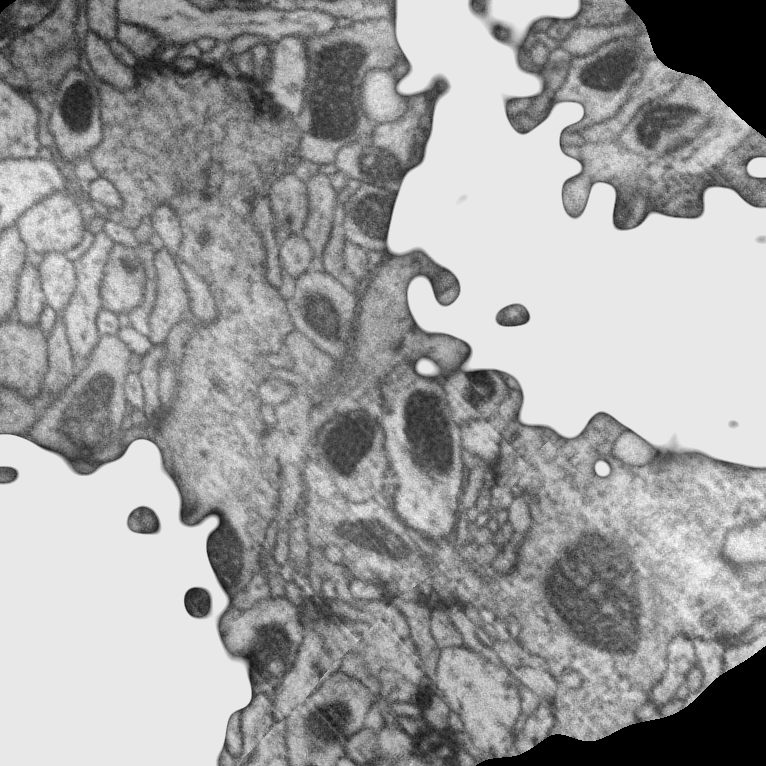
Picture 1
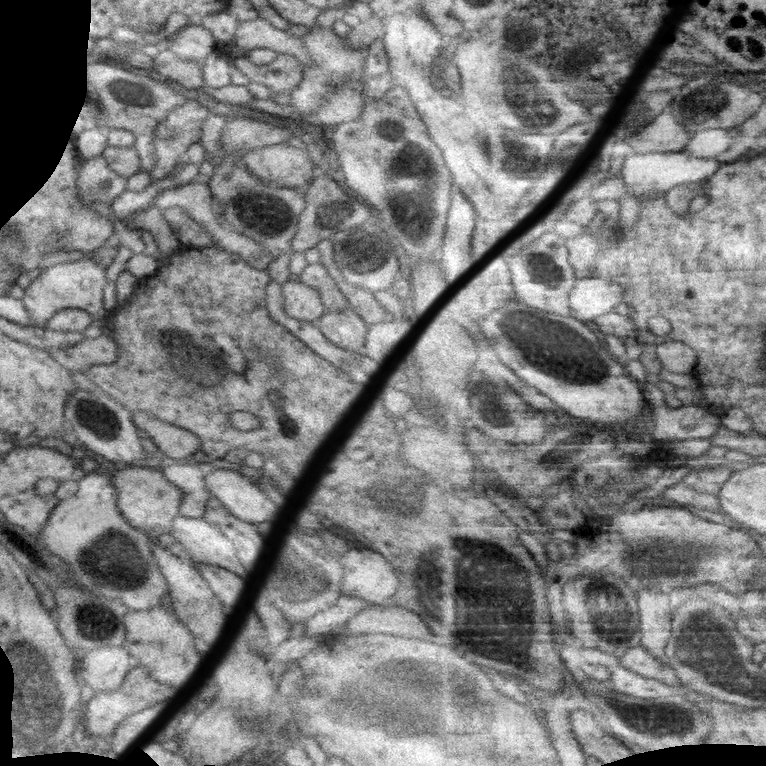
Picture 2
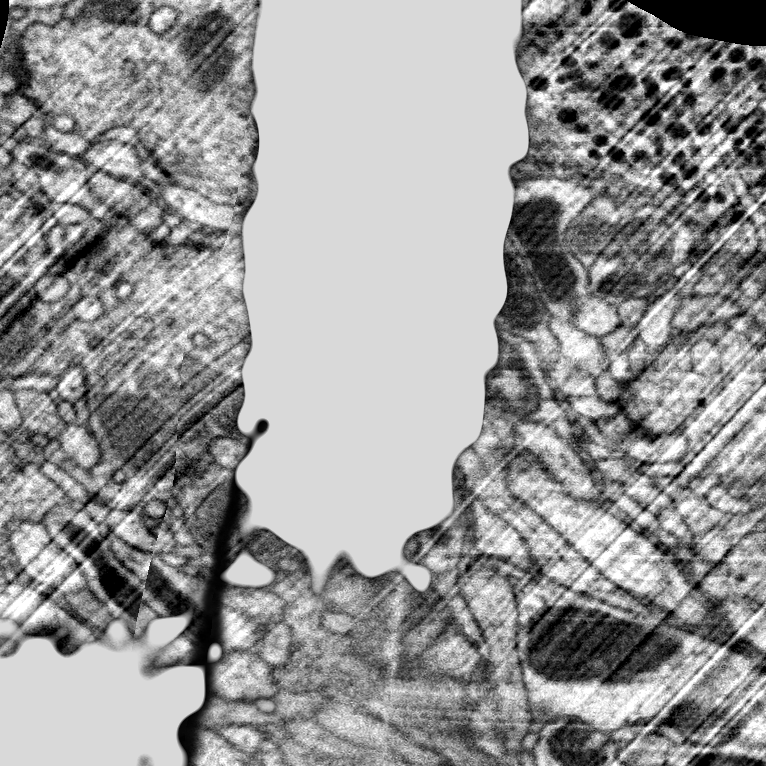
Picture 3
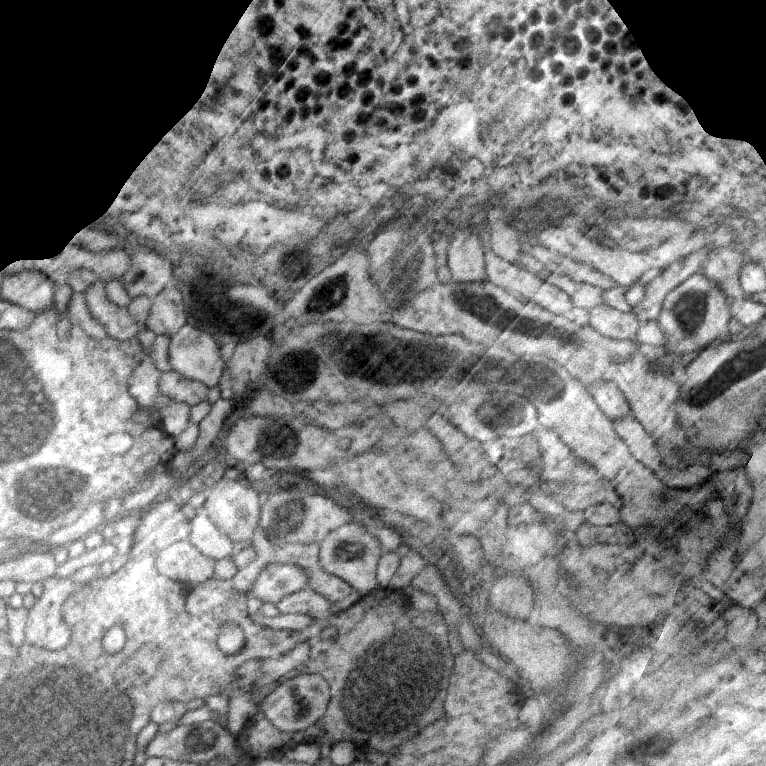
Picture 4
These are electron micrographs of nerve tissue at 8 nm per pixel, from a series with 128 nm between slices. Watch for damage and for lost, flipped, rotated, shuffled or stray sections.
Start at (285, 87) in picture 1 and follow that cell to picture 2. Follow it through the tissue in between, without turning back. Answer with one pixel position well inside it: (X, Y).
(196, 200)

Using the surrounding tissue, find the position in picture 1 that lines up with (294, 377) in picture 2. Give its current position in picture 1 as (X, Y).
(233, 237)

